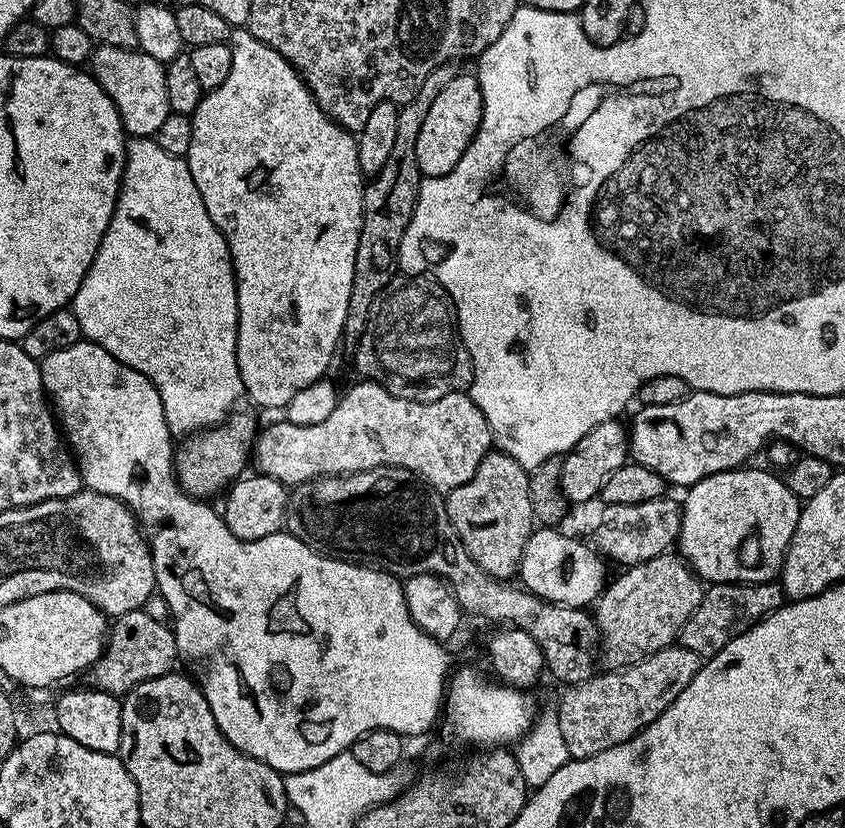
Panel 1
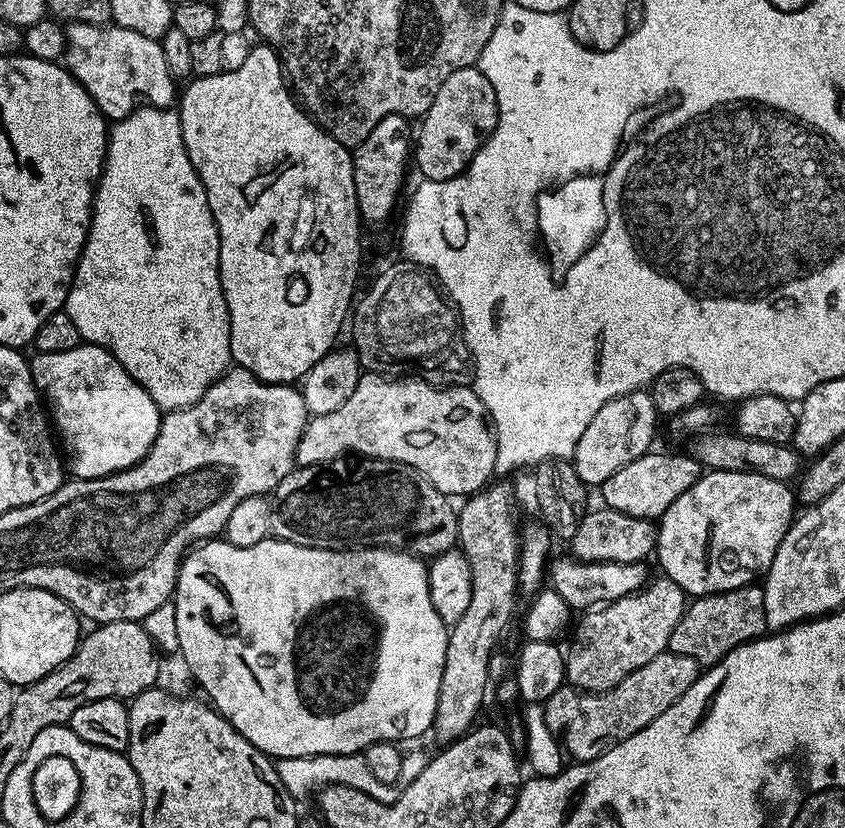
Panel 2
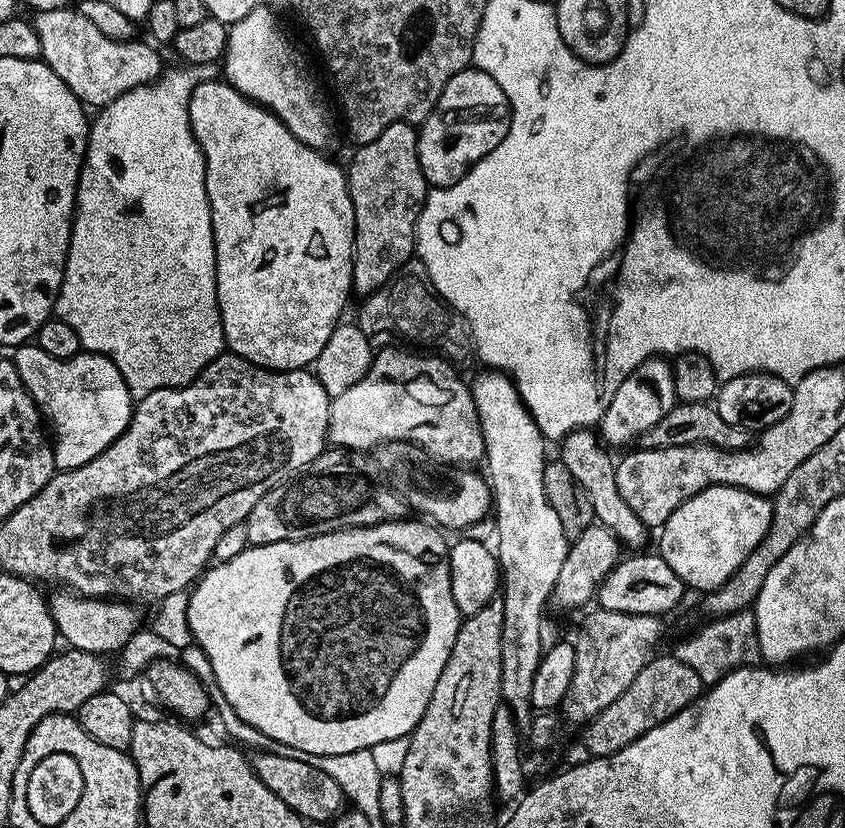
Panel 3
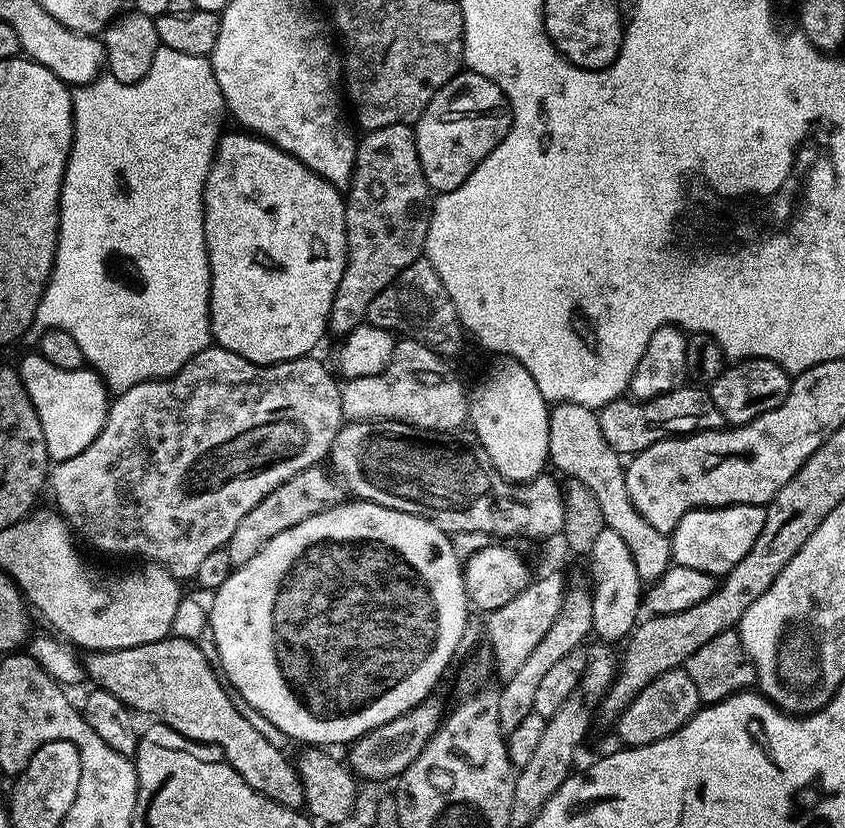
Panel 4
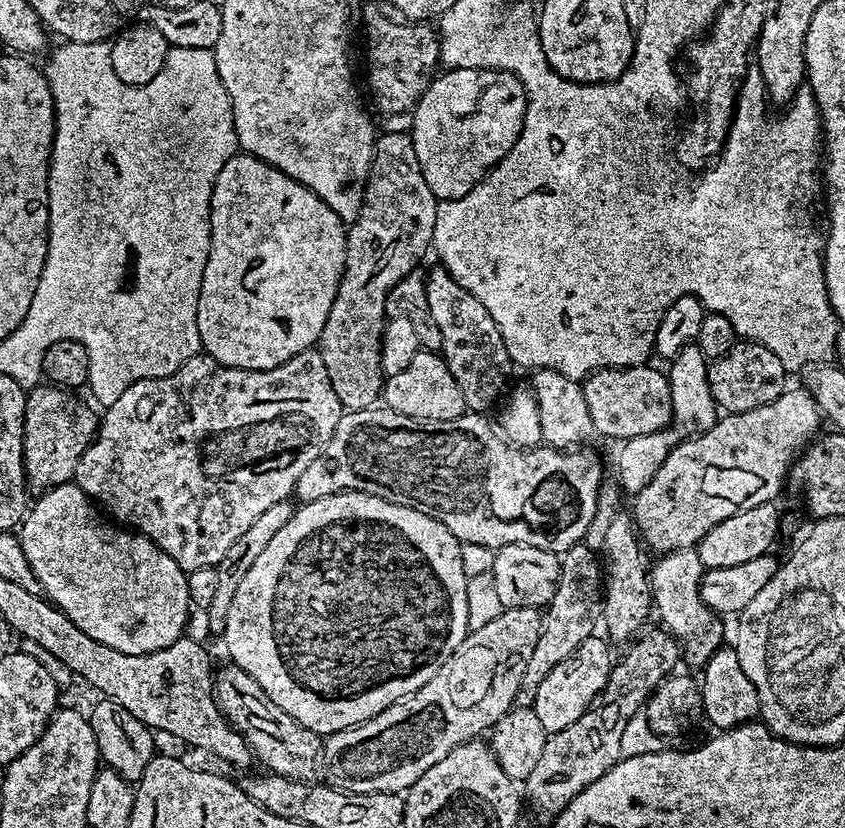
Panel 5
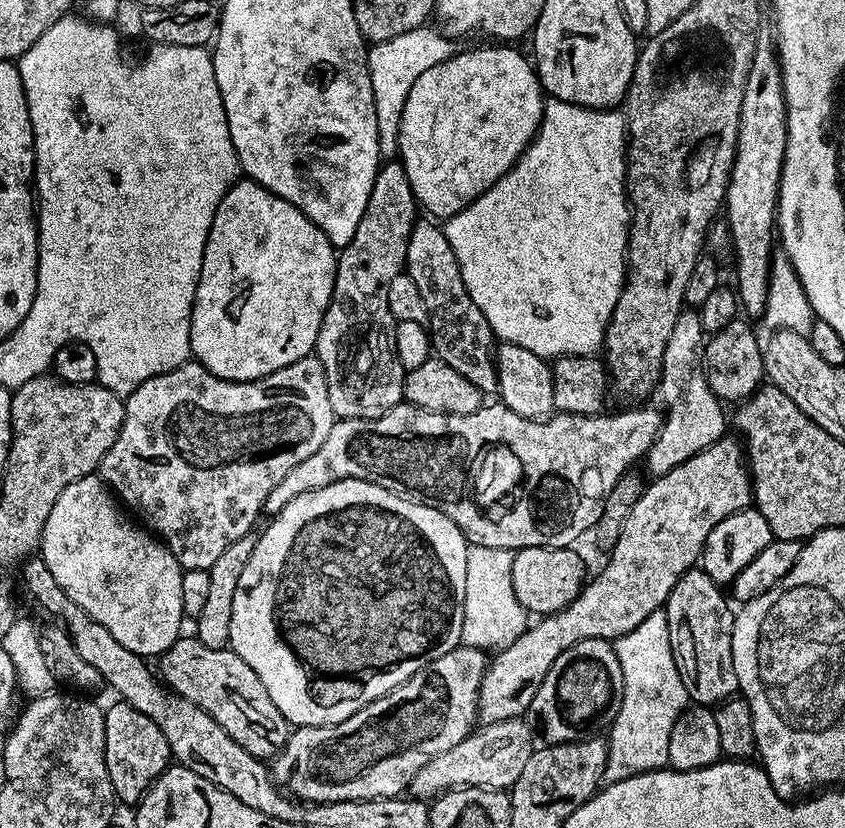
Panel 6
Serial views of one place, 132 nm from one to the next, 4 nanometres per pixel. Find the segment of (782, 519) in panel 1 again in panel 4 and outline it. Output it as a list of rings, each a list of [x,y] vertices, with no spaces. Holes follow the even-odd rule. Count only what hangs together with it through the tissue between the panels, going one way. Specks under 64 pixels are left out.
[[[728,504],[725,508],[695,508],[677,522],[670,533],[672,564],[723,577],[754,546],[764,525],[765,509],[759,504]]]

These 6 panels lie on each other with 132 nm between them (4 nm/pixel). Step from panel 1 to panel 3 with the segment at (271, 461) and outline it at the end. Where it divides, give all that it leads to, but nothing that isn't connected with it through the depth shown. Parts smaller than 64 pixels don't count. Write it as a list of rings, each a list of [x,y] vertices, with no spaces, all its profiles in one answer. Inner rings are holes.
[[[400,346],[379,349],[365,376],[350,390],[331,397],[329,441],[340,450],[372,450],[392,440],[406,440],[442,464],[479,465],[485,459],[485,450],[478,410],[471,387],[463,384],[451,367],[439,356],[417,354]]]

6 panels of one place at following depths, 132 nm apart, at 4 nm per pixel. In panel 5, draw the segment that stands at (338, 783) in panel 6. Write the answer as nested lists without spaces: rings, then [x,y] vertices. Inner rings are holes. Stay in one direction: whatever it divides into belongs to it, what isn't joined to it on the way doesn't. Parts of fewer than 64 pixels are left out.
[[[505,608],[498,618],[494,618],[494,622],[486,622],[482,630],[469,631],[458,650],[454,650],[454,654],[442,662],[438,674],[434,674],[426,686],[414,690],[414,694],[406,694],[406,698],[398,698],[398,702],[386,706],[382,714],[366,722],[323,737],[323,779],[344,792],[407,793],[408,787],[418,782],[418,778],[422,778],[422,774],[426,774],[434,762],[442,762],[450,750],[465,744],[467,740],[483,737],[506,713],[512,711],[527,662],[539,640],[541,623],[542,616],[537,609]]]

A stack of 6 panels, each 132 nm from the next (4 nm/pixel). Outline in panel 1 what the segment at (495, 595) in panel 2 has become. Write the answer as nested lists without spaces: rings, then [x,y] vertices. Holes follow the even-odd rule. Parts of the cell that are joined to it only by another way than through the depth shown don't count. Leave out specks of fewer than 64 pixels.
[[[490,450],[478,470],[474,470],[474,478],[447,493],[444,502],[462,546],[496,580],[508,582],[519,573],[522,550],[526,550],[526,542],[534,531],[529,475],[529,469],[523,468],[513,456]]]

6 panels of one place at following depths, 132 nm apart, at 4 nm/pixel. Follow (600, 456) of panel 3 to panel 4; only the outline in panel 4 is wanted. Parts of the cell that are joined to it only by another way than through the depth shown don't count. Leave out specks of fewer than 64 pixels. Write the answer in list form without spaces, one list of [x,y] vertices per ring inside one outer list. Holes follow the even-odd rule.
[[[560,402],[549,411],[548,459],[551,467],[565,472],[568,480],[582,482],[582,486],[594,494],[604,527],[614,530],[626,542],[641,581],[651,582],[664,575],[664,571],[672,564],[671,539],[665,533],[654,530],[654,526],[650,526],[650,522],[646,522],[646,518],[642,518],[642,514],[638,514],[630,502],[630,494],[626,494],[622,457],[606,442],[600,429],[600,417],[593,409],[581,404]]]

